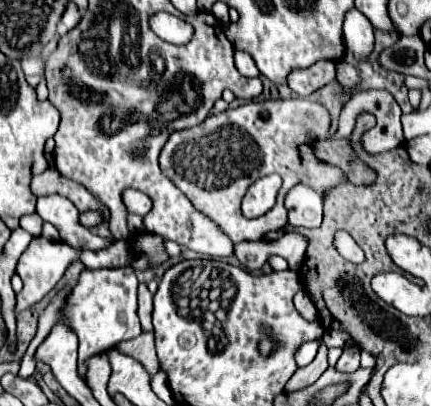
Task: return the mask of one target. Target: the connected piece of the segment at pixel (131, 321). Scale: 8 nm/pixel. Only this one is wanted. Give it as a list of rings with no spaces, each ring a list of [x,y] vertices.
[[[131,265],[117,267],[117,269],[83,269],[79,275],[77,285],[67,295],[67,303],[63,305],[63,323],[71,327],[71,331],[79,339],[79,377],[85,381],[87,377],[87,359],[95,355],[103,355],[115,349],[121,341],[133,339],[141,335],[141,325],[137,317],[137,275]]]

